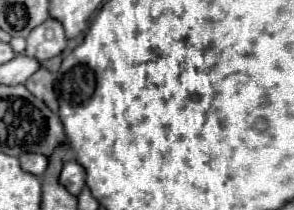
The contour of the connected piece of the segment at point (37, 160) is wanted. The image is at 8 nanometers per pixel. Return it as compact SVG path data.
M21 153L19 159L21 159L21 167L23 167L27 173L43 175L45 169L47 169L47 157L41 155L41 153Z

